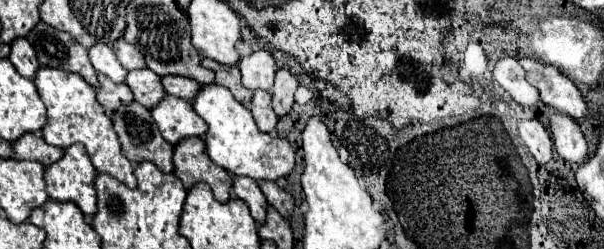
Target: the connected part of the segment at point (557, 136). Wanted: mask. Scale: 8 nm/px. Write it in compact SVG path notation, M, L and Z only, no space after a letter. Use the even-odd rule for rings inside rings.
M550 113L548 129L552 135L554 147L564 161L578 165L588 159L586 139L580 131L580 125L572 117L568 117L564 113Z

